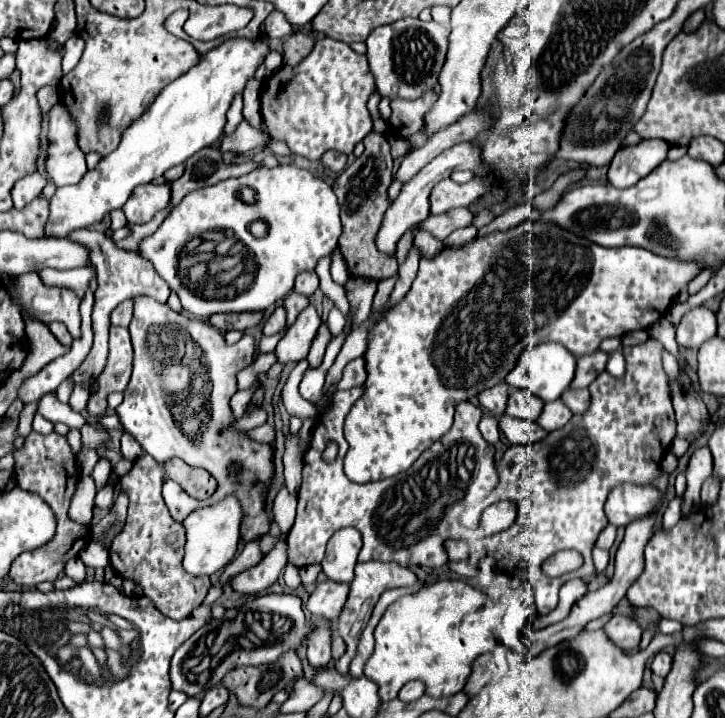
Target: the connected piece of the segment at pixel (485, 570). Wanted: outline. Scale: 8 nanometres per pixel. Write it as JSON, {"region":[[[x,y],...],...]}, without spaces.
{"region":[[[485,536],[485,557],[477,564],[481,572],[481,586],[497,586],[501,588],[501,598],[491,600],[481,590],[469,586],[463,580],[441,580],[419,594],[403,596],[389,604],[385,616],[381,618],[377,630],[375,630],[375,650],[371,658],[365,662],[365,676],[373,680],[379,686],[379,698],[381,702],[389,702],[397,698],[397,692],[403,688],[403,684],[411,680],[421,680],[425,684],[425,694],[431,698],[447,698],[457,692],[461,692],[467,684],[467,678],[471,674],[473,660],[481,654],[493,654],[495,672],[491,682],[499,682],[509,672],[508,661],[514,655],[507,655],[508,652],[521,652],[526,646],[520,640],[521,630],[526,626],[528,618],[537,613],[534,602],[523,598],[522,592],[518,589],[512,593],[505,593],[505,586],[509,584],[510,574],[503,570],[495,570],[495,562],[487,558],[487,538]]]}

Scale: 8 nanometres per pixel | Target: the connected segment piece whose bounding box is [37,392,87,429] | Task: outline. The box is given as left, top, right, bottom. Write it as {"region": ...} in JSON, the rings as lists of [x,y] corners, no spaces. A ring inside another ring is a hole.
{"region":[[[49,392],[39,400],[37,414],[53,423],[61,422],[77,429],[87,422],[84,416],[73,411],[68,404],[60,402],[55,392]]]}

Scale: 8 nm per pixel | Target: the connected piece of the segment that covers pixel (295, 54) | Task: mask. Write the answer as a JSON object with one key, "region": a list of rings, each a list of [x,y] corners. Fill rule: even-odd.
{"region":[[[291,34],[283,46],[283,66],[297,66],[305,56],[309,56],[315,42],[317,40],[307,34]]]}

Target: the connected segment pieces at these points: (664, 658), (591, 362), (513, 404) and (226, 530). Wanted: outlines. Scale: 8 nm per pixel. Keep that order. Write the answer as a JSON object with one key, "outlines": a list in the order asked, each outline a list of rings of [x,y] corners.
{"outlines":[[[[657,652],[655,658],[653,658],[653,662],[651,662],[653,674],[665,678],[669,674],[669,670],[671,670],[671,662],[673,662],[673,658],[671,658],[669,652]]],[[[597,350],[589,356],[577,358],[577,370],[575,370],[575,378],[571,382],[571,388],[587,388],[597,378],[597,374],[601,374],[605,370],[607,358],[609,356],[601,350]]],[[[513,390],[507,402],[507,410],[505,414],[513,416],[513,418],[523,418],[523,420],[537,420],[541,410],[543,410],[545,402],[537,396],[533,396],[527,390]]],[[[229,496],[219,504],[191,512],[183,520],[183,526],[187,530],[183,568],[193,576],[213,576],[213,574],[221,572],[237,554],[239,522],[241,522],[241,506],[235,496]]]]}

